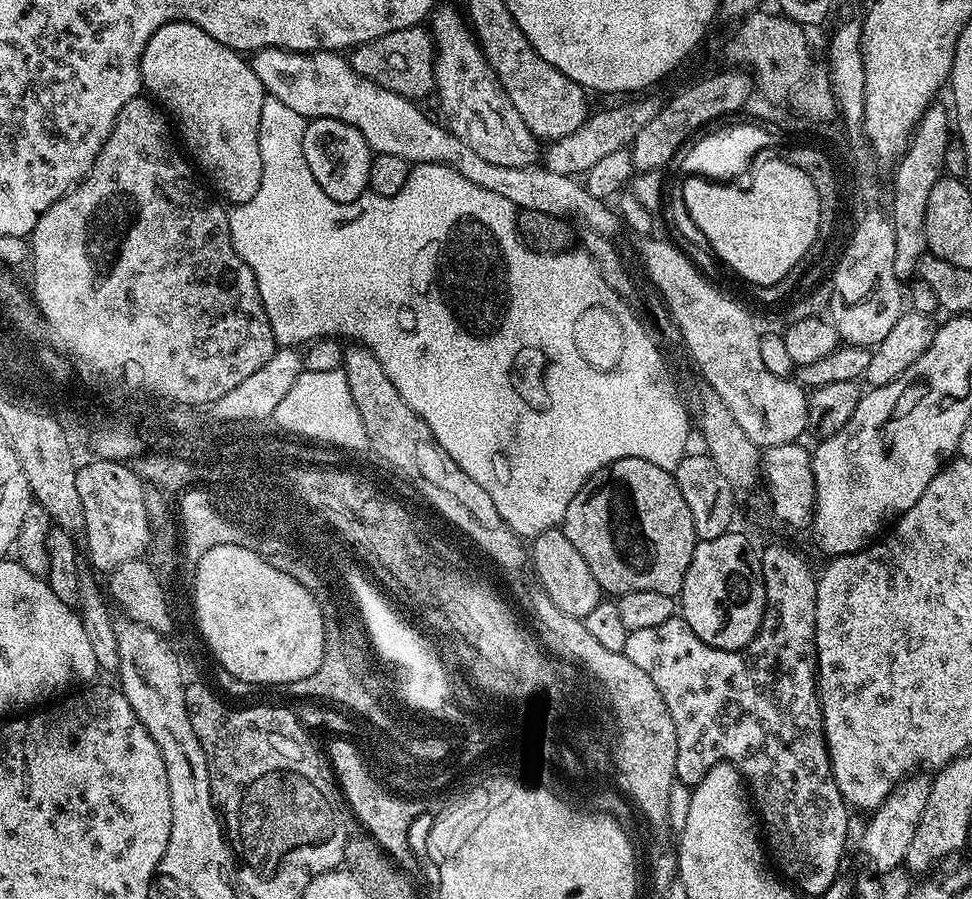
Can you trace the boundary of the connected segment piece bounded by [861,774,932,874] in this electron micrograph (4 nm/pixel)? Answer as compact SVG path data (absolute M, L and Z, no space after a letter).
M913 774L901 780L895 790L867 817L861 853L873 864L871 867L877 873L885 874L901 867L910 850L910 842L914 842L914 830L918 830L918 818L922 818L922 810L926 810L926 798L932 785L927 775L920 775L924 774Z

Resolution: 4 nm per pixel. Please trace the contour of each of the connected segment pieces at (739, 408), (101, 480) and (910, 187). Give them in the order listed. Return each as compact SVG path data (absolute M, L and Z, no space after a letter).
M644 240L640 244L640 260L644 263L644 272L648 275L649 282L657 288L653 289L664 301L679 337L682 340L684 338L684 344L688 347L697 370L704 375L703 383L713 388L722 402L726 402L726 407L730 409L730 414L734 414L738 426L742 426L746 438L750 438L750 442L757 444L761 450L770 446L797 443L801 439L800 435L805 435L808 426L808 392L795 379L775 376L770 374L770 370L766 370L762 363L762 354L758 354L761 333L756 332L751 314L738 301L719 292L692 265L692 256L683 247L680 248L675 248L668 240Z
M97 458L90 460L89 464L81 463L76 469L78 498L82 498L82 514L84 515L82 539L88 543L87 563L89 560L93 564L91 567L97 573L110 574L115 568L122 566L122 562L139 560L149 551L151 526L148 524L146 502L143 501L145 485L127 463Z
M933 106L926 110L924 116L918 122L918 126L912 131L912 138L908 142L907 150L901 154L899 160L895 161L894 167L891 169L891 171L893 170L890 199L891 222L894 226L894 270L901 281L904 282L911 281L917 275L920 260L928 252L926 202L930 202L930 190L934 190L934 182L938 182L940 177L945 175L944 155L946 154L946 146L954 136L954 124L950 119L949 109L945 108Z

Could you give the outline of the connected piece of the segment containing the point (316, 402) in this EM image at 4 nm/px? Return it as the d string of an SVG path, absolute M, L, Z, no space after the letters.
M339 367L328 371L305 369L278 404L272 417L285 435L313 443L361 448L368 445L366 426L359 417L358 406L351 397L349 382Z

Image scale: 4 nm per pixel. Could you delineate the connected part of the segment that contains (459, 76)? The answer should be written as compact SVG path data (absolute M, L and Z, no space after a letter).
M437 7L430 17L432 43L436 50L436 87L440 108L447 127L470 150L494 166L531 168L537 163L542 148L536 135L514 110L514 102L498 82L490 62L484 56L473 29L463 15L452 8Z

